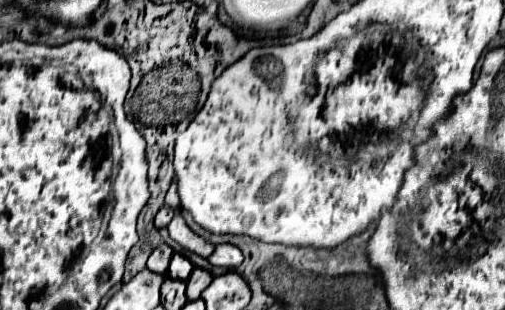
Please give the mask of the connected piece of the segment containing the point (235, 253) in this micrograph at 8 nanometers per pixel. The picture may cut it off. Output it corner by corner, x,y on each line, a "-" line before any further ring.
218,244
216,250
208,256
208,260
214,266
224,266
224,268
238,268
242,264
242,252
238,246
232,244

